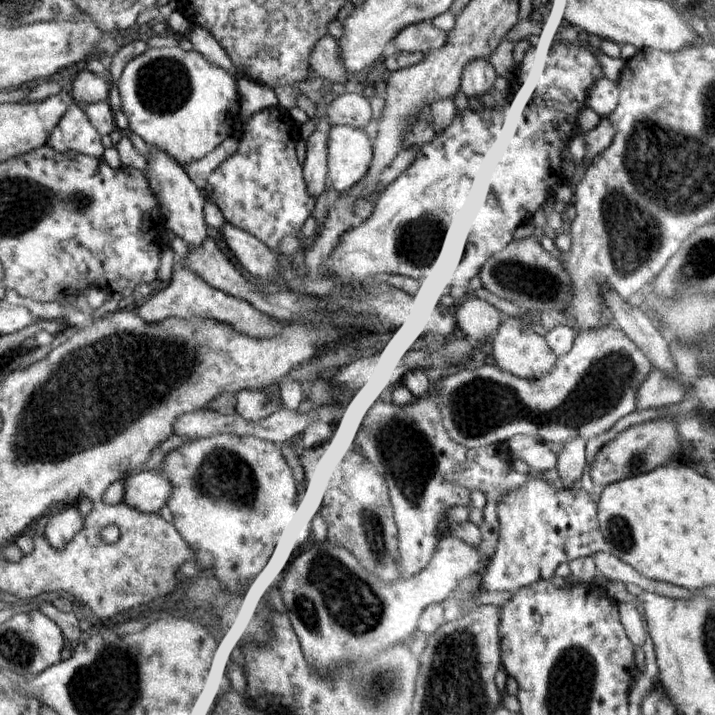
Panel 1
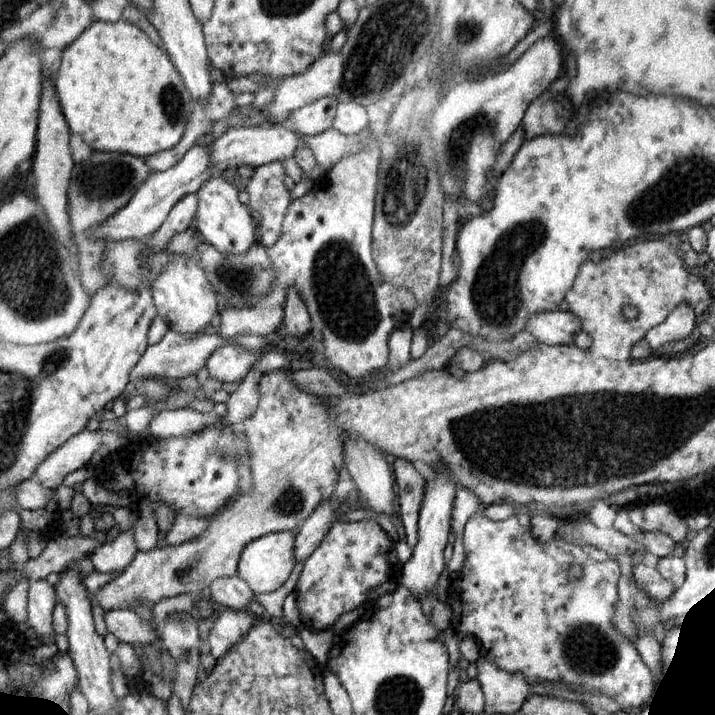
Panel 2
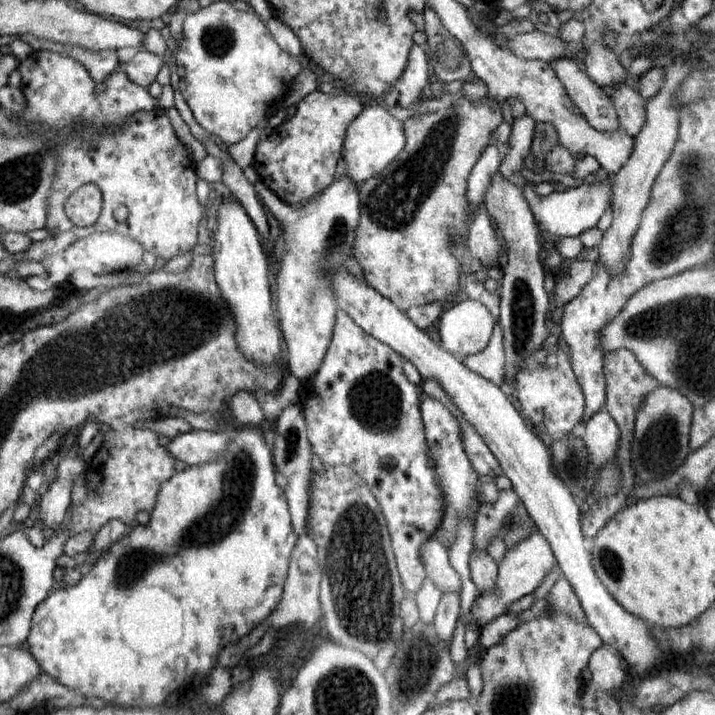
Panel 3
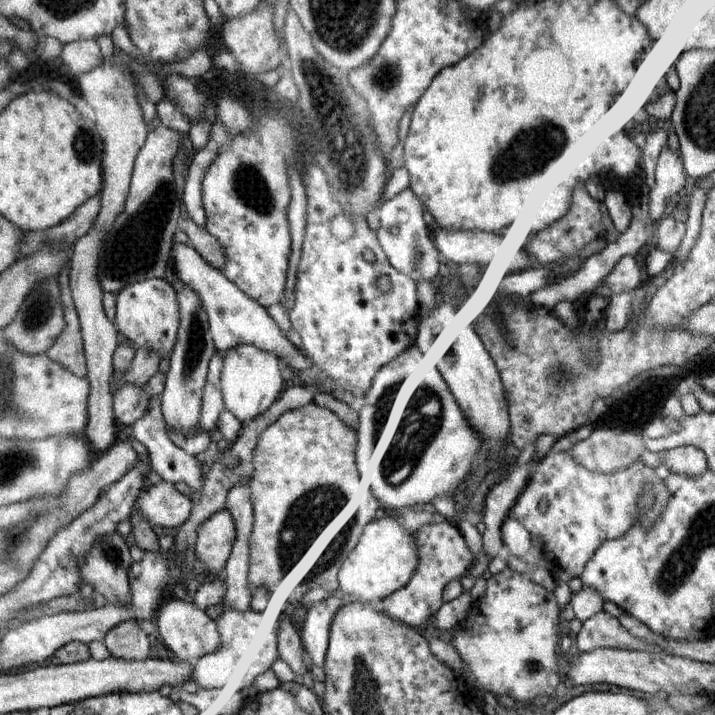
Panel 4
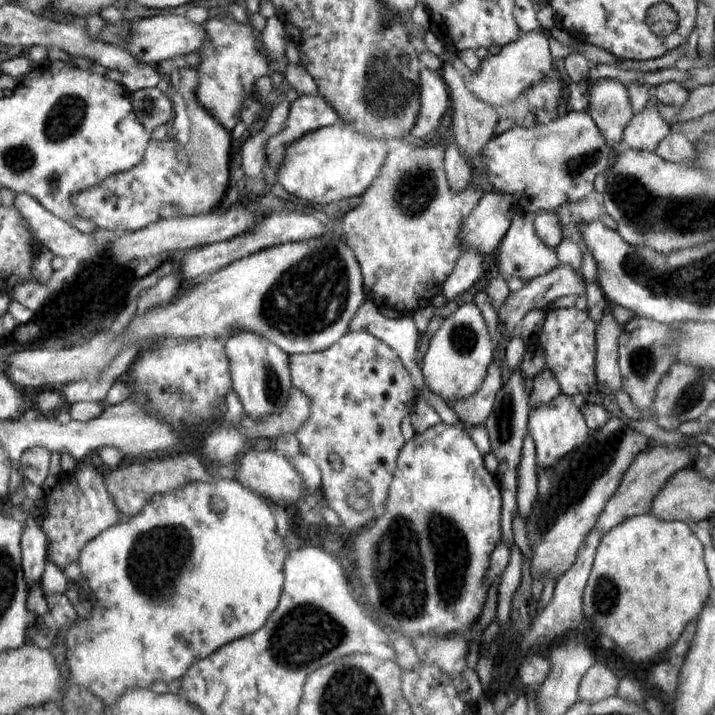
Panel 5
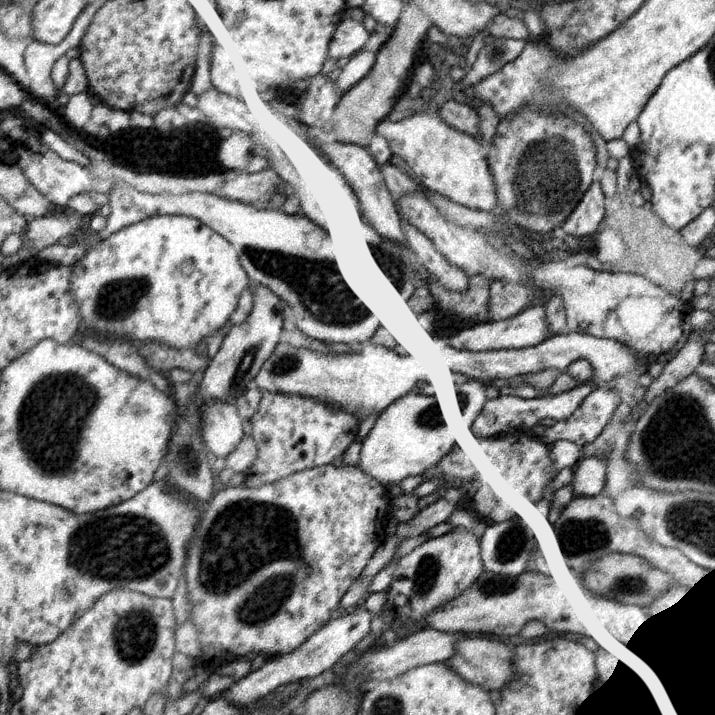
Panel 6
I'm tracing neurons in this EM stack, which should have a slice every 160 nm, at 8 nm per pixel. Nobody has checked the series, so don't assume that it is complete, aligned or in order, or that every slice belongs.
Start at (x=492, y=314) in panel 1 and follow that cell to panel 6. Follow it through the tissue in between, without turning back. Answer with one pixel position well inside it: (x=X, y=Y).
(x=414, y=433)

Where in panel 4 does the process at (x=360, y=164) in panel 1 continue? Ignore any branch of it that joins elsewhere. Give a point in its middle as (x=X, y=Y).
(x=387, y=557)

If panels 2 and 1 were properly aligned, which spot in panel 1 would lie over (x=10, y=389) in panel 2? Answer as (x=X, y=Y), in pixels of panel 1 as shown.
(x=653, y=214)

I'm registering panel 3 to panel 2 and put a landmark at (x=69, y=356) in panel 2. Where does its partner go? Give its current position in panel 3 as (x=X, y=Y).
(x=635, y=279)

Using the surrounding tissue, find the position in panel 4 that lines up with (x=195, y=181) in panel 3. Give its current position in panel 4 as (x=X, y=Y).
(x=533, y=526)

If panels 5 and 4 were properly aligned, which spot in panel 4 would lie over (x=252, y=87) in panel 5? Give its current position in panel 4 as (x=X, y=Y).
(x=489, y=622)

